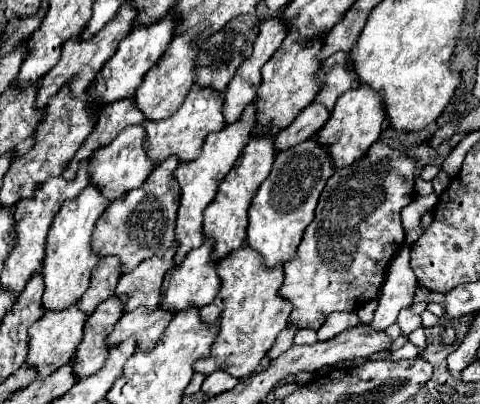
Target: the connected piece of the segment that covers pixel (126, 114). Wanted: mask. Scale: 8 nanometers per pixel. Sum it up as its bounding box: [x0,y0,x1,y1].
[64,98,146,178]

